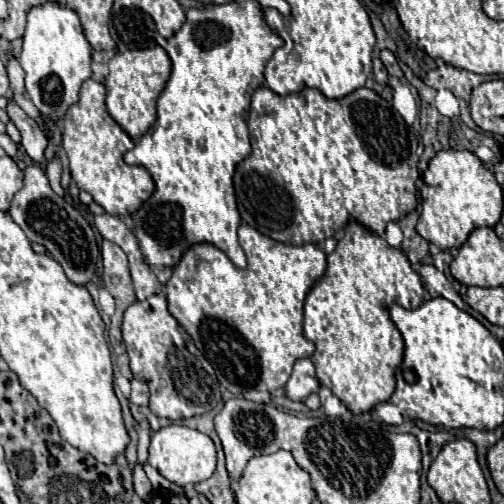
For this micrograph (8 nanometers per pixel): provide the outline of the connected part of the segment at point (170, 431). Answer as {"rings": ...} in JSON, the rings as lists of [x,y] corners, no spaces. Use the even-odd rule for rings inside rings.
{"rings":[[[170,424],[158,432],[154,432],[152,442],[150,442],[150,466],[156,468],[166,480],[178,484],[178,486],[188,486],[188,484],[198,484],[208,480],[214,470],[216,470],[216,448],[214,442],[192,428],[180,426],[180,424]]]}

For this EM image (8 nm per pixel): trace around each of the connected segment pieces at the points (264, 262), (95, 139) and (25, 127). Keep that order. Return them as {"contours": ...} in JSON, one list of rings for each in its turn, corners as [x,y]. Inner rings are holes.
{"contours":[[[[242,224],[238,228],[238,240],[248,256],[248,266],[236,268],[230,258],[214,244],[200,242],[190,246],[180,262],[172,268],[172,276],[166,282],[168,312],[182,324],[182,328],[192,336],[196,348],[212,362],[218,382],[232,394],[242,394],[244,390],[266,390],[274,392],[282,388],[292,372],[292,364],[298,358],[314,354],[314,342],[310,342],[302,332],[304,300],[314,282],[326,270],[326,252],[316,244],[290,246],[276,242],[256,228]]],[[[86,80],[80,88],[80,100],[70,106],[62,126],[62,148],[70,162],[72,180],[80,190],[92,194],[94,202],[100,204],[112,216],[134,214],[154,190],[152,176],[140,166],[128,166],[122,156],[132,150],[132,138],[120,128],[120,124],[106,110],[106,88],[100,82]]],[[[10,102],[6,106],[6,112],[10,116],[10,120],[16,124],[16,128],[20,130],[22,134],[22,146],[26,150],[26,154],[36,162],[36,164],[44,164],[46,158],[44,158],[44,150],[48,146],[48,138],[42,134],[42,130],[38,128],[38,124],[16,104],[16,102]]]]}

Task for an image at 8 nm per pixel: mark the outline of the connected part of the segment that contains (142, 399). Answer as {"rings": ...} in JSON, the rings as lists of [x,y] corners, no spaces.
{"rings":[[[130,380],[132,392],[130,392],[130,402],[136,406],[146,406],[148,404],[148,386],[140,380]]]}

